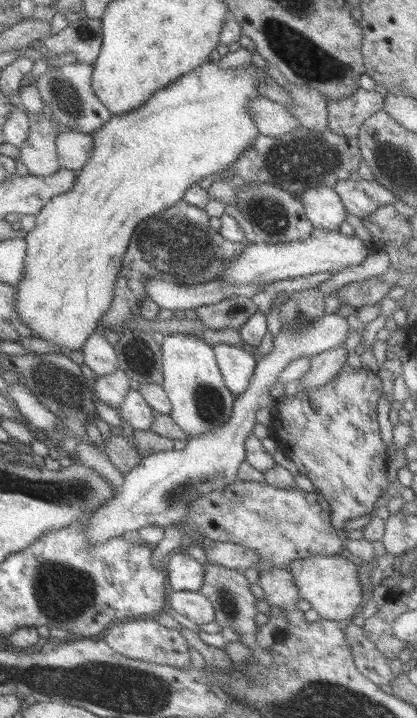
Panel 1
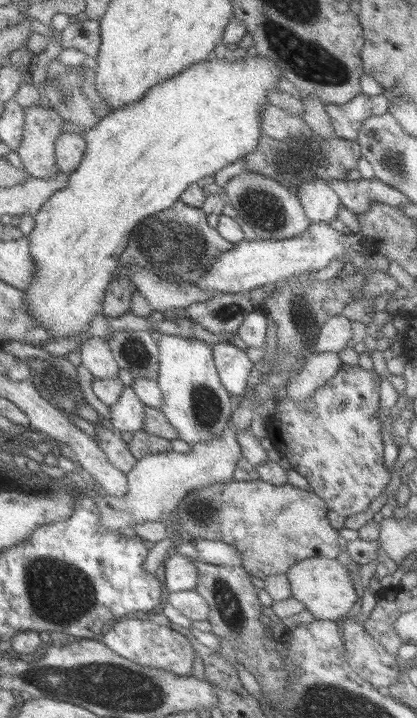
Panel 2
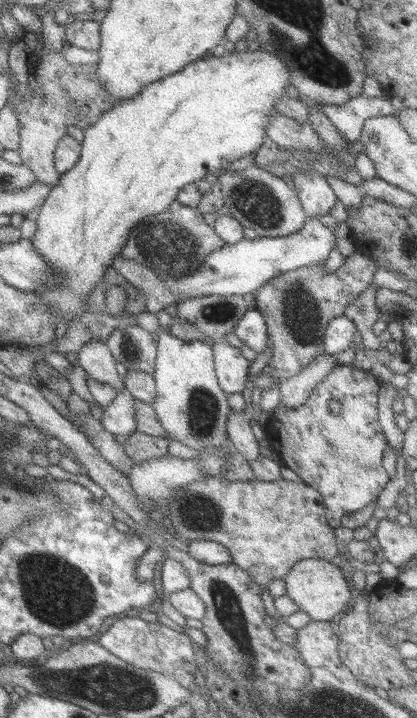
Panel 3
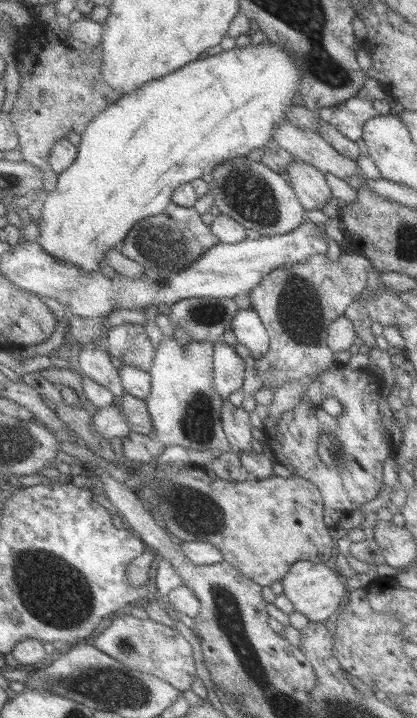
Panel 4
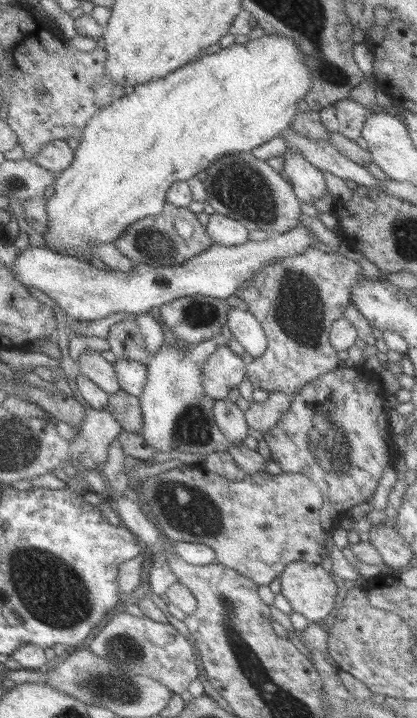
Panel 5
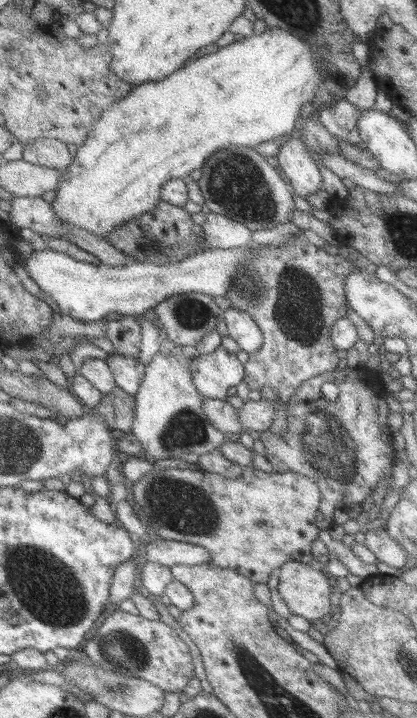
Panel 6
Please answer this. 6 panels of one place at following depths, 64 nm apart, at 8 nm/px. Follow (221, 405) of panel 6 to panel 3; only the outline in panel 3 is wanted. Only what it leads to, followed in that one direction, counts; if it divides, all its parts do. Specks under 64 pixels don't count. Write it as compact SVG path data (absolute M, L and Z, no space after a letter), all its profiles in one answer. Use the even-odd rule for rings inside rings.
M231 409L227 420L227 436L233 442L236 452L240 453L246 460L258 460L262 457L259 441L254 437L251 429L251 420L254 417Z

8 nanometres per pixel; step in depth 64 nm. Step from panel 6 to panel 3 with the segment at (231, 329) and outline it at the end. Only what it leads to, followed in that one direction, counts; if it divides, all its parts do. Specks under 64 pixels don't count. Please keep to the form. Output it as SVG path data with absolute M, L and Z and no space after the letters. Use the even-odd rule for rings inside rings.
M249 309L244 313L244 316L236 323L233 330L236 336L256 352L262 353L266 345L269 343L269 332L264 317L258 309Z

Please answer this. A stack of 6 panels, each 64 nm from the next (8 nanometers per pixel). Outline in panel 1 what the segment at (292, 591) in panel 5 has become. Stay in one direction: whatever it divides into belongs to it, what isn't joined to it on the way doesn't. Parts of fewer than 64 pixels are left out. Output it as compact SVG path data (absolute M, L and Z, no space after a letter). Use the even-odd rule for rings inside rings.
M336 555L292 560L288 567L292 571L301 598L310 602L310 608L315 610L321 619L338 623L353 621L358 606L362 604L362 587L356 564Z

